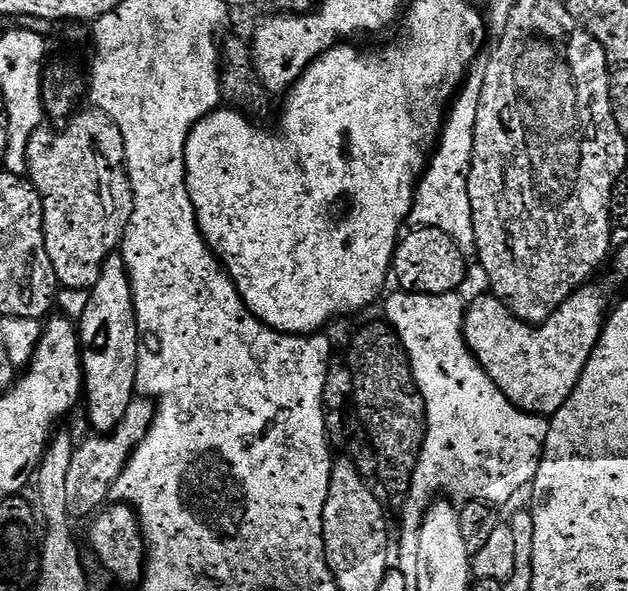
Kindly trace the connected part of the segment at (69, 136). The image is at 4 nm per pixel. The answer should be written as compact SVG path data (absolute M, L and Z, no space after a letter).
M89 107L89 112L83 110L77 111L63 125L61 132L52 133L48 126L41 126L30 138L28 143L28 166L26 169L27 179L31 180L32 185L36 187L36 192L40 195L42 202L42 210L44 211L44 241L46 242L46 254L50 254L50 266L54 266L54 274L56 275L57 285L68 288L84 288L91 289L94 282L98 282L98 274L102 270L102 266L106 262L106 258L113 255L121 247L124 239L124 231L130 222L130 214L132 213L132 184L128 180L128 166L124 162L124 139L118 130L118 126L110 119L105 112L99 108Z

